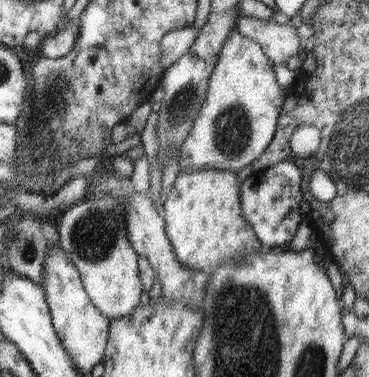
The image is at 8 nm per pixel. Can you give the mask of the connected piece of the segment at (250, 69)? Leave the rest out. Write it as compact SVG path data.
M232 28L224 46L218 55L218 64L208 78L206 97L202 100L202 109L194 120L193 131L186 136L180 146L179 164L181 171L198 169L220 169L220 171L239 172L246 165L257 160L269 147L276 133L278 116L284 103L284 88L276 82L274 63L267 57L263 47L257 41Z

